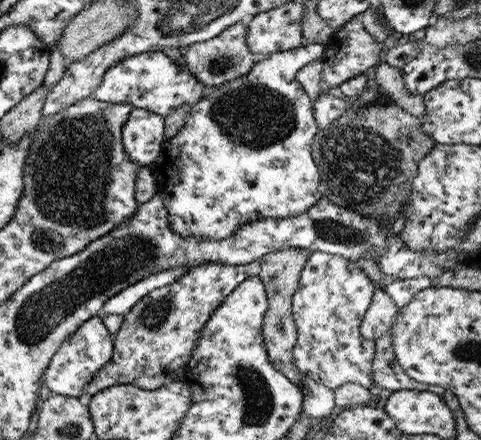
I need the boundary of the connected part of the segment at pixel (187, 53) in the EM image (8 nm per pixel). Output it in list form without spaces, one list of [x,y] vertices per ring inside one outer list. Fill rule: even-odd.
[[[248,21],[238,22],[224,30],[222,34],[206,42],[196,42],[184,49],[185,64],[190,73],[203,84],[208,86],[223,85],[238,78],[252,69],[259,57],[252,54],[246,42]]]

